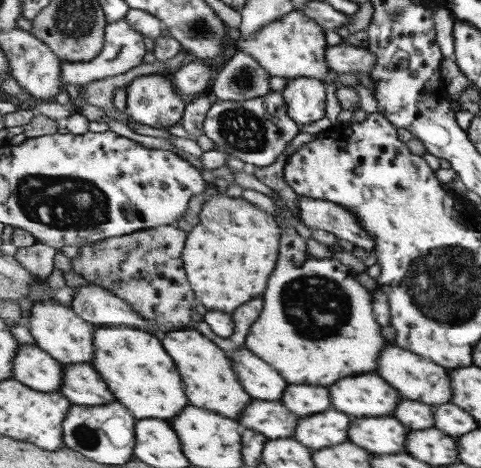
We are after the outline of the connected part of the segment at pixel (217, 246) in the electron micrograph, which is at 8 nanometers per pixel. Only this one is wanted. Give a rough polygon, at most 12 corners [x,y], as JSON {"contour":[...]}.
{"contour":[[214,194],[183,259],[198,302],[233,313],[266,292],[283,230]]}

